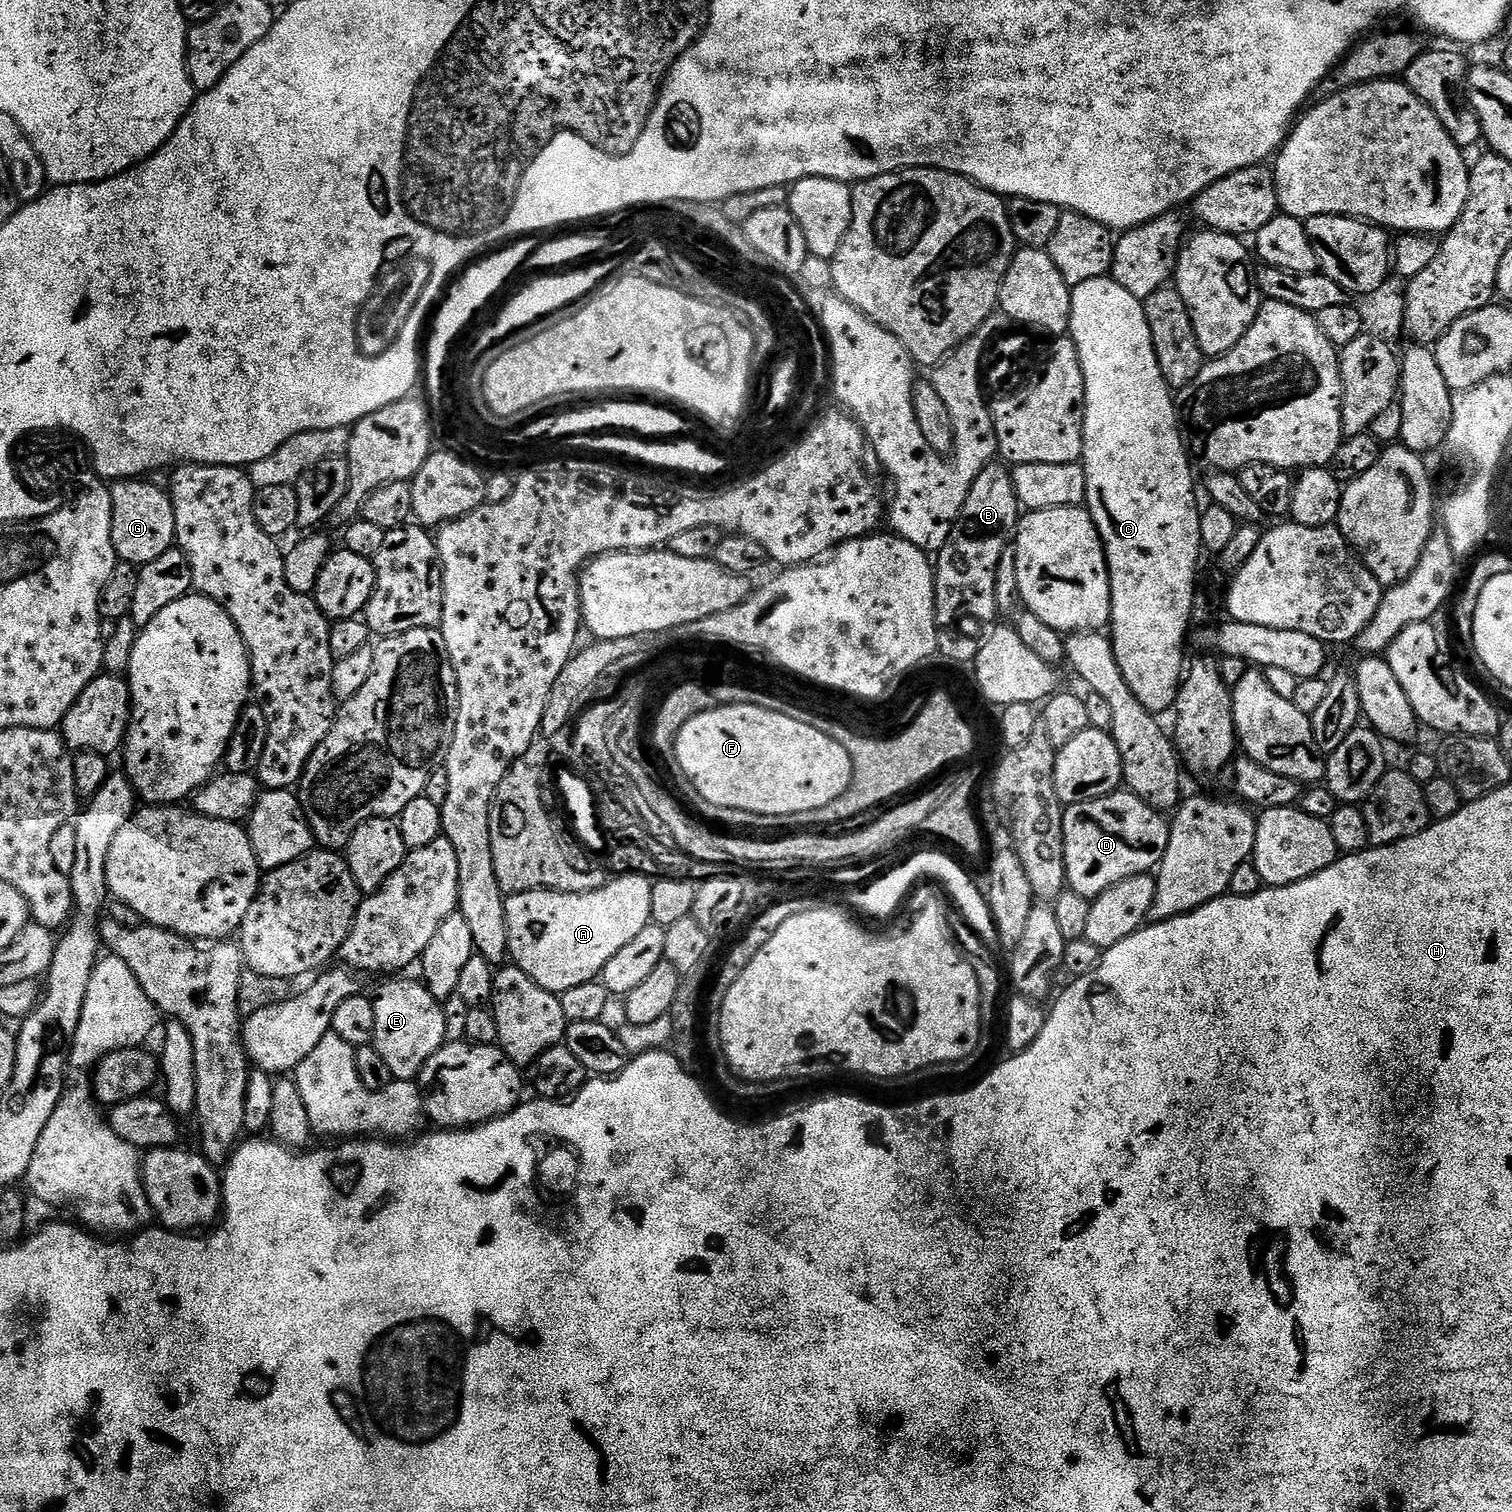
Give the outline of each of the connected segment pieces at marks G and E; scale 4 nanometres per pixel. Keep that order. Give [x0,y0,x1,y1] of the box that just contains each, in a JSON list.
[[112,478,176,566],[372,979,438,1081]]

